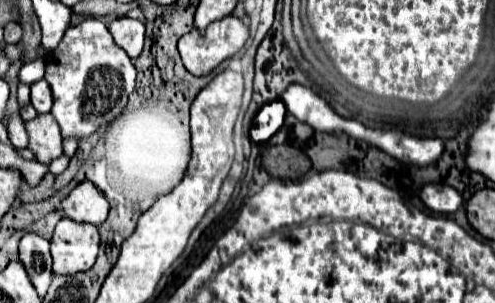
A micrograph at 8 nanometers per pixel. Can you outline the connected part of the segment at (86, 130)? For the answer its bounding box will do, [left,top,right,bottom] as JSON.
[45,19,137,139]

